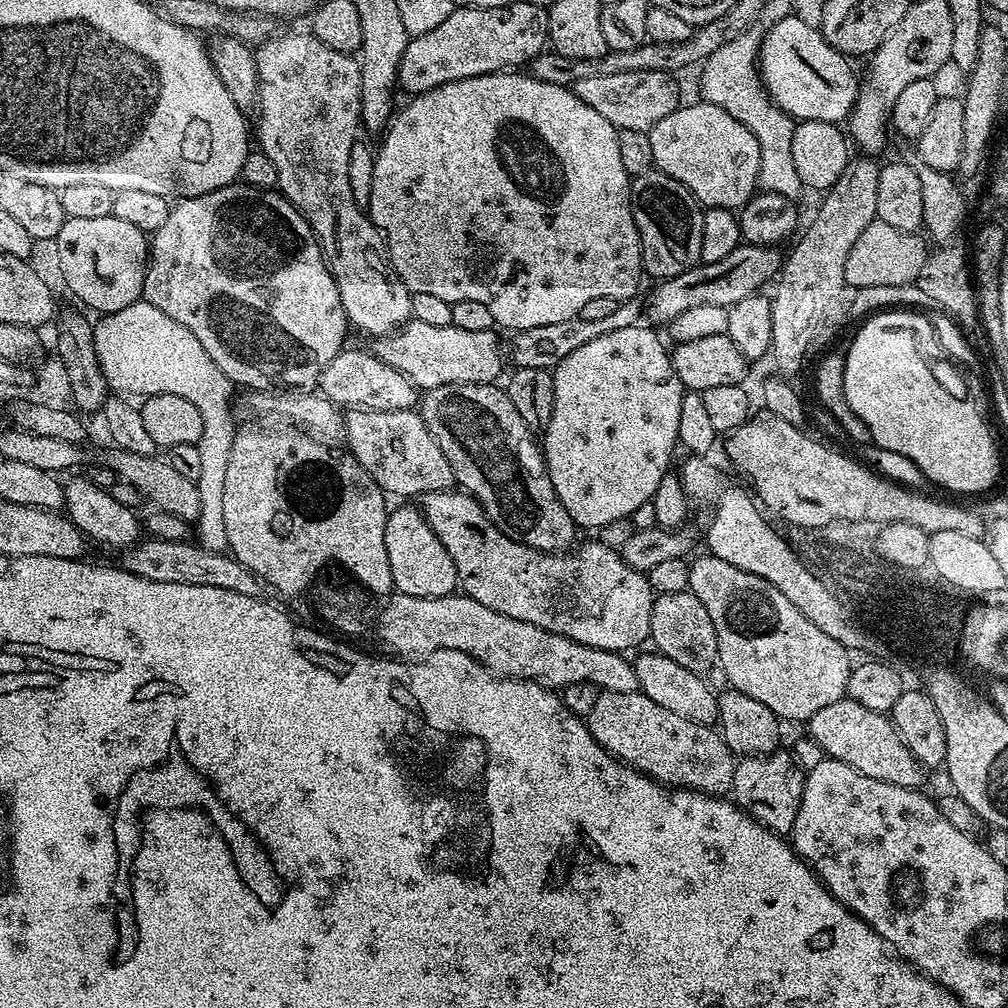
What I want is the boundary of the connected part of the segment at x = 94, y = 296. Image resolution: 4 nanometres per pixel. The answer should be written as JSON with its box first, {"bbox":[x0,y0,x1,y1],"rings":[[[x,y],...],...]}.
{"bbox":[54,215,150,314],"rings":[[[112,215],[106,218],[67,218],[62,230],[58,230],[54,241],[56,260],[60,263],[60,276],[64,284],[85,304],[93,308],[96,314],[117,312],[141,299],[144,291],[144,279],[150,259],[150,240],[145,232],[138,230],[130,222]]]}

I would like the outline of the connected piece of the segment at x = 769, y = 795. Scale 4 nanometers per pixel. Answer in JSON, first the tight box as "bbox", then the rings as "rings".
{"bbox":[730,750,804,836],"rings":[[[777,750],[764,756],[743,757],[737,761],[730,794],[737,807],[777,835],[784,836],[791,833],[794,819],[797,818],[804,777],[804,773],[793,762],[791,753],[786,750]]]}

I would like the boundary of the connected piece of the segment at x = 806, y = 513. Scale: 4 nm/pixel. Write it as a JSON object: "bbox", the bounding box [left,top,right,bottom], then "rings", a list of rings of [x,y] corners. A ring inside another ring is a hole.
{"bbox":[727,414,986,535],"rings":[[[771,414],[764,415],[753,415],[742,426],[727,433],[728,460],[752,483],[755,499],[769,513],[772,511],[781,516],[785,525],[816,527],[831,520],[868,526],[906,522],[929,534],[938,530],[955,530],[958,534],[985,535],[986,524],[980,521],[978,513],[960,504],[935,500],[924,492],[903,488],[871,472],[866,465],[851,460],[846,453],[835,452],[822,441],[807,436],[804,428],[790,426],[790,422],[782,422],[782,418]]]}

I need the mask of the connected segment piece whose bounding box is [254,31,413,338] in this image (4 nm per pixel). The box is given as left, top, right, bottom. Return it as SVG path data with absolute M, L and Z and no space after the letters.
M307 31L296 32L293 36L273 35L271 38L263 41L255 49L256 66L258 78L260 79L260 103L258 105L258 115L254 120L254 140L258 143L259 151L265 152L270 158L270 162L274 162L274 166L278 169L278 191L291 202L292 205L306 218L306 222L314 230L314 234L320 243L320 249L324 252L324 261L328 263L330 274L334 278L334 282L338 288L338 298L342 298L342 310L346 314L349 325L353 329L356 328L360 332L365 332L371 338L379 338L388 336L392 332L396 332L400 327L409 320L413 319L411 312L411 296L408 288L400 281L400 275L392 268L392 259L388 257L388 246L384 238L383 232L372 223L372 217L368 215L365 209L362 209L354 202L353 191L350 190L349 183L349 163L351 147L358 141L358 134L362 125L360 122L360 95L362 94L362 74L360 73L360 61L355 55L347 52L339 52L338 50L330 50L330 46L326 46L326 42L318 42L318 38L309 34Z

